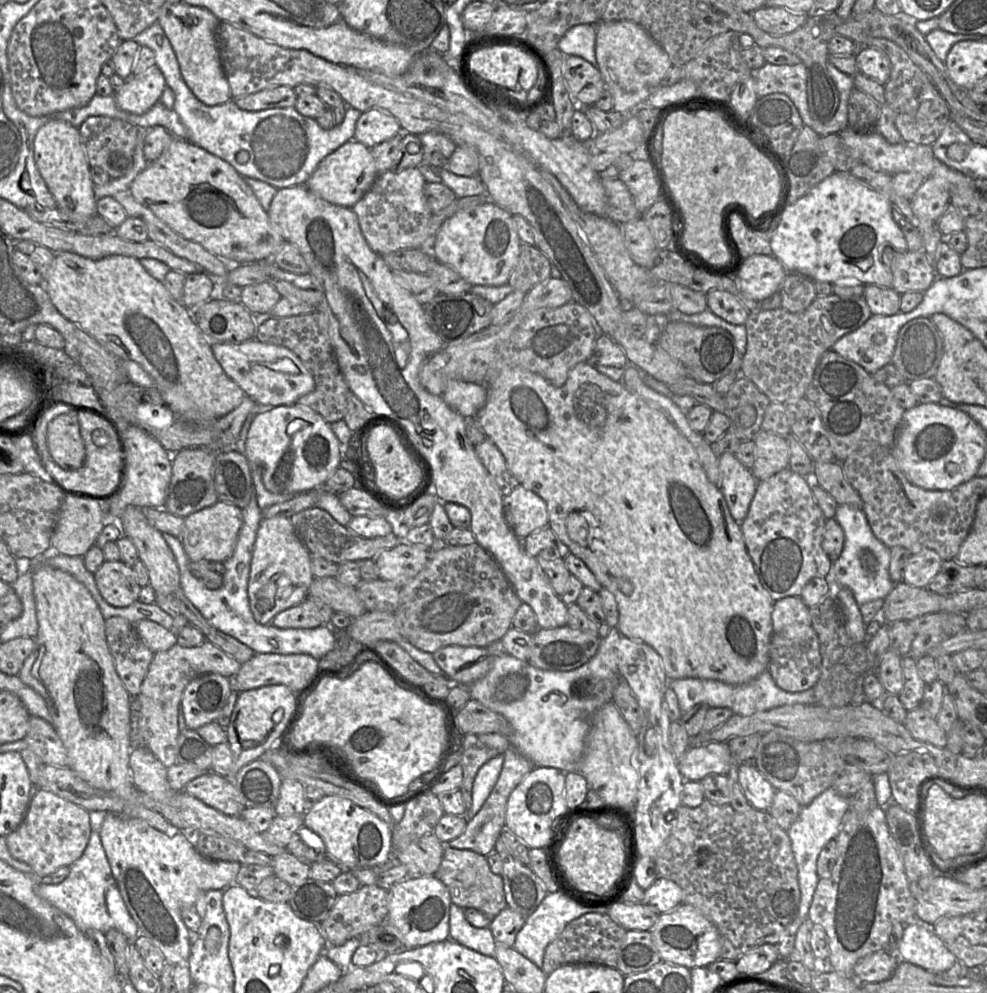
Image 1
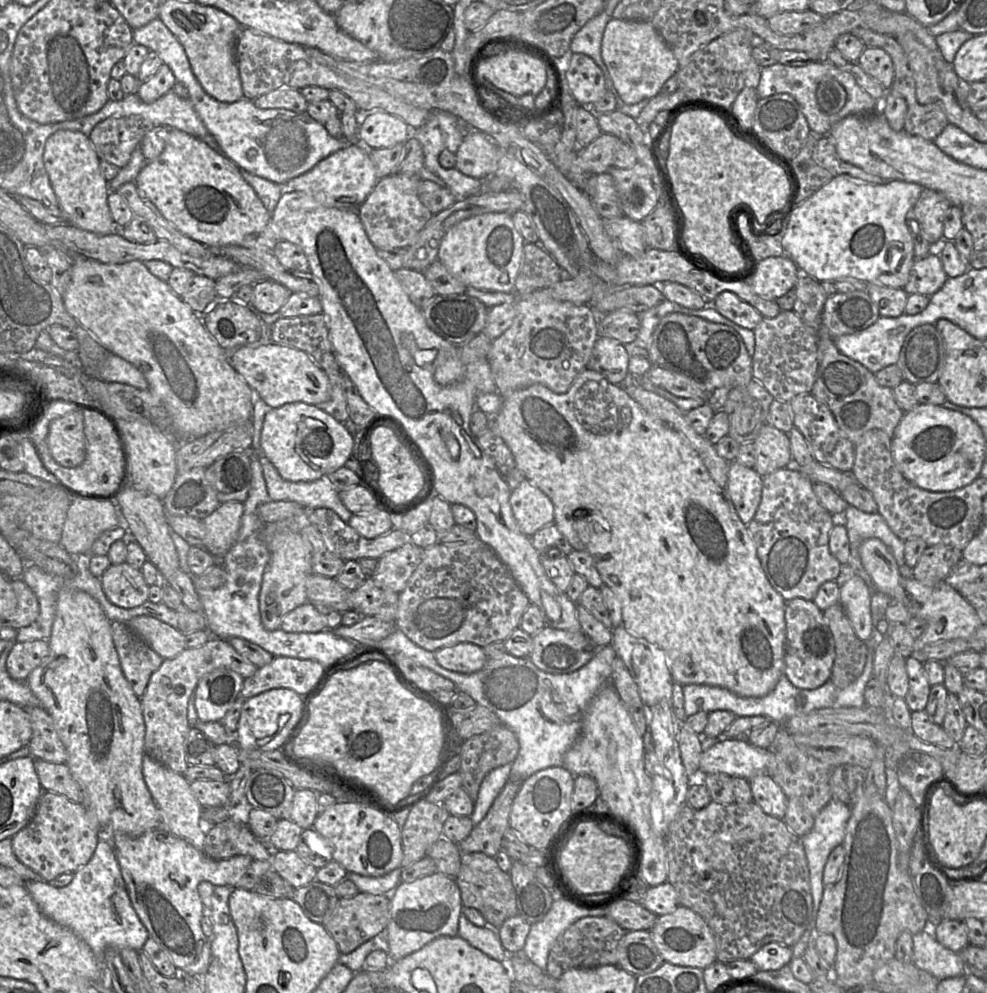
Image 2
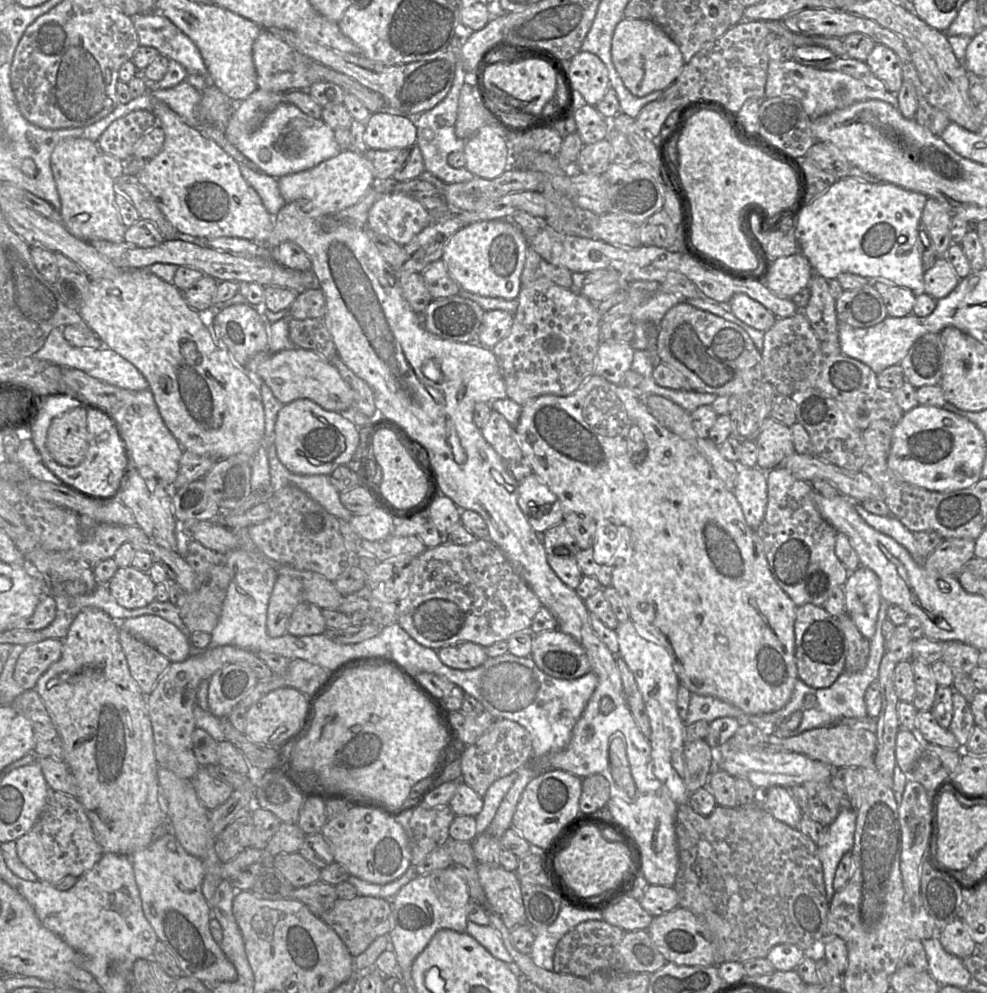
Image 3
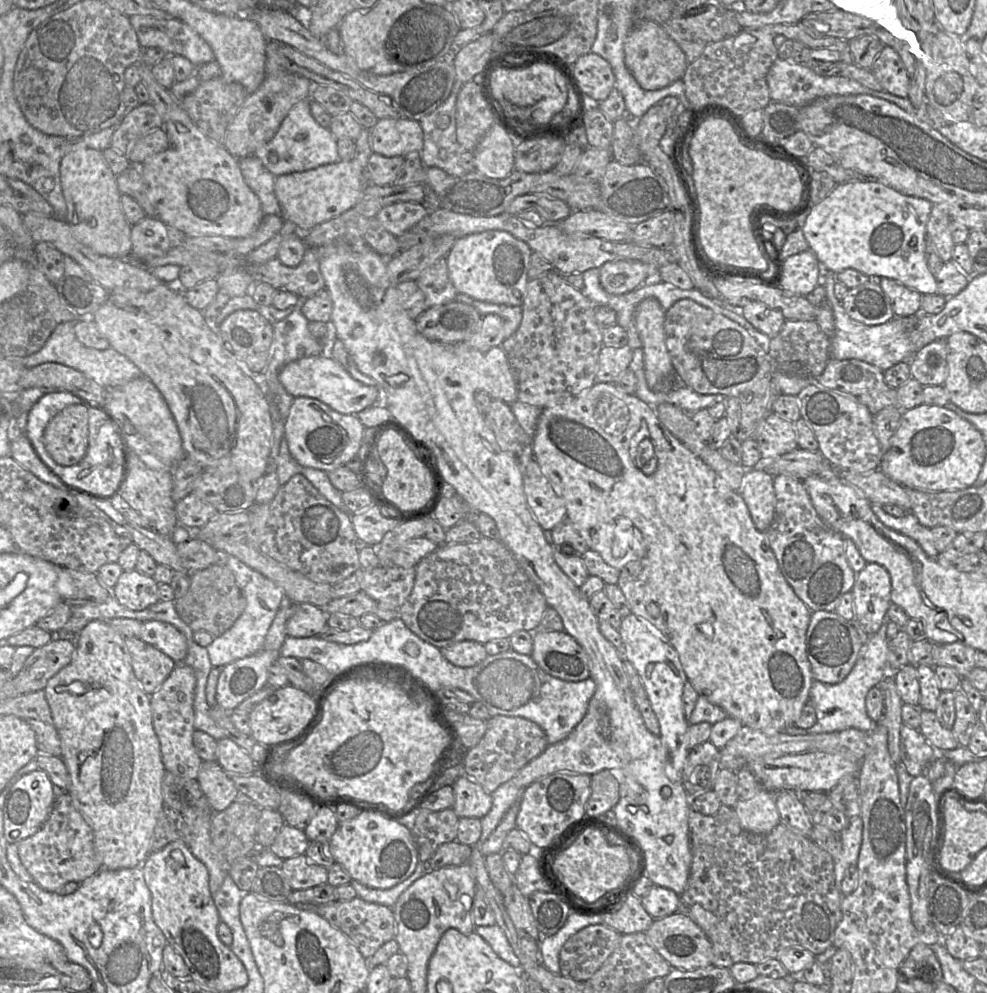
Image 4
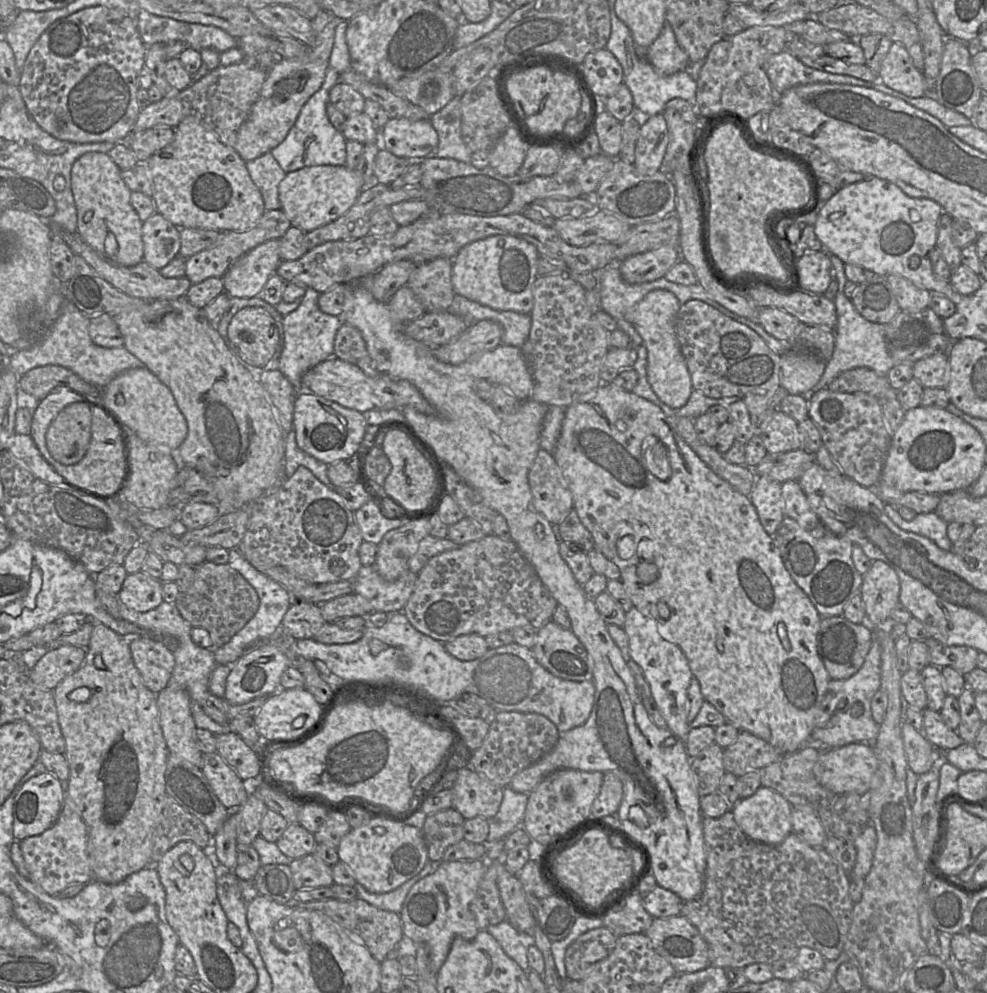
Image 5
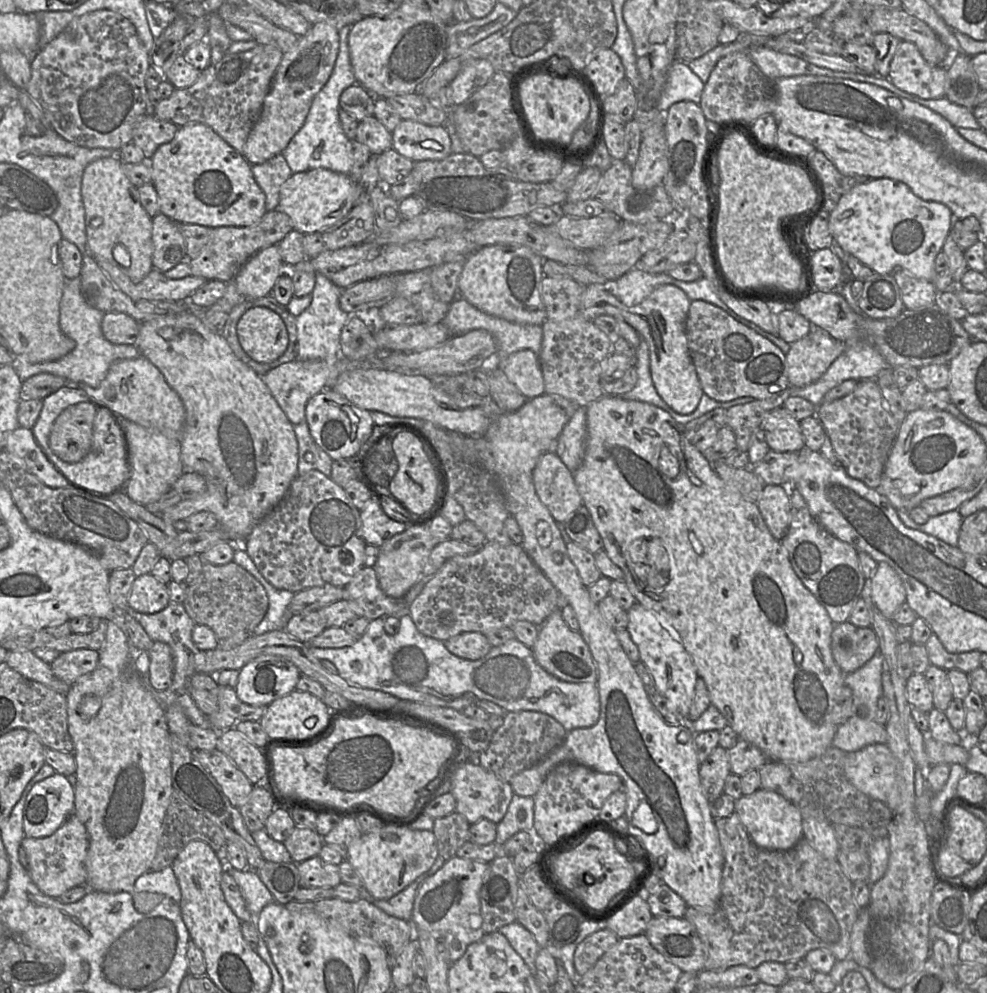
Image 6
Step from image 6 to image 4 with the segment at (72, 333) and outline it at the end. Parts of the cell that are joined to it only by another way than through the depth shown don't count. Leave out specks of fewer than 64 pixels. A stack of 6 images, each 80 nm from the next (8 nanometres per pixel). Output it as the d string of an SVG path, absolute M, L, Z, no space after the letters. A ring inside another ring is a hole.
M73 321L58 324L43 347L36 353L20 358L20 363L26 368L33 368L46 362L59 363L84 373L106 389L143 376L140 369L133 362L113 348L97 350L80 343L74 333L74 324Z

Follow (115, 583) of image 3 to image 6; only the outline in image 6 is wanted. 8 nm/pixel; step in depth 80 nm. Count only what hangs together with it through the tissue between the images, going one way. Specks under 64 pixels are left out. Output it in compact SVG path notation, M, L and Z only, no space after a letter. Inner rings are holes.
M151 573L137 576L129 594L129 606L141 613L156 613L169 603L167 584Z

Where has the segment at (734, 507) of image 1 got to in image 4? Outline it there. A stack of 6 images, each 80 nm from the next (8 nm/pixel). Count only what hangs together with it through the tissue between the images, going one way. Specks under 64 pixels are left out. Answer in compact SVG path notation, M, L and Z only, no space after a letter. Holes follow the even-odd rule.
M762 469L746 470L736 491L747 505L755 527L761 532L768 529L774 517L776 498L773 478Z

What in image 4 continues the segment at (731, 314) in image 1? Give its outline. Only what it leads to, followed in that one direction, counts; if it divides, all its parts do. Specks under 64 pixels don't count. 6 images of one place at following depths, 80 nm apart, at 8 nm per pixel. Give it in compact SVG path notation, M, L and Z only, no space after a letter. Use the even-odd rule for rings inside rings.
M761 302L748 303L740 309L740 313L755 329L770 339L778 335L786 322L781 312Z

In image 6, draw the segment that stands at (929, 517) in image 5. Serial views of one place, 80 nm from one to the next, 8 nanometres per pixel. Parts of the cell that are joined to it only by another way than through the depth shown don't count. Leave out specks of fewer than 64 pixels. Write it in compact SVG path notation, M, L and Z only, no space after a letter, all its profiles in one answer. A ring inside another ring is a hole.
M952 510L932 516L923 524L913 521L906 511L897 511L899 518L907 527L934 536L951 546L957 546L963 521L959 511Z

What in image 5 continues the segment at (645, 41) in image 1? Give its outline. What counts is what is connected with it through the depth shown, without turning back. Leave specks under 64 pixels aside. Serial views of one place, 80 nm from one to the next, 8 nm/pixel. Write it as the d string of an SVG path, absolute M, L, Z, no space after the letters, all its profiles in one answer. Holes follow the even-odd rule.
M668 22L664 24L659 36L647 49L644 59L665 75L685 70L690 63L687 53L678 44Z

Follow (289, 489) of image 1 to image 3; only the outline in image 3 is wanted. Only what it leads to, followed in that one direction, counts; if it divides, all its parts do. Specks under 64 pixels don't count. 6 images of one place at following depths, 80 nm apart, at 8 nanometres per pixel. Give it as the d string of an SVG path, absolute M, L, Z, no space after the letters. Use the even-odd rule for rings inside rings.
M297 399L284 405L275 422L274 446L280 462L292 473L298 475L329 475L338 466L354 459L360 443L360 429L345 413L327 411L309 399Z

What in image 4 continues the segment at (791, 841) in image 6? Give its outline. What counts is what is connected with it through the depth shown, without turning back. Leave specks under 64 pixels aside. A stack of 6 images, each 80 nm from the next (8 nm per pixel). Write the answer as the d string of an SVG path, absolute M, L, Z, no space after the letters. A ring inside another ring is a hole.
M762 788L752 798L738 800L733 809L742 828L751 833L767 834L781 823L774 793Z

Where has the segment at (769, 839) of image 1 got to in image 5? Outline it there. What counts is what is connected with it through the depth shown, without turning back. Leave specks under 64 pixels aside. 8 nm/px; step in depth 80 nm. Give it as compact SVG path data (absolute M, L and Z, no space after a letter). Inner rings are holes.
M731 809L717 818L702 816L703 838L706 851L706 873L702 892L693 900L683 901L681 915L686 917L699 931L708 947L710 965L716 967L744 968L753 963L771 964L779 959L793 960L801 947L809 947L820 952L826 960L838 958L845 950L847 934L850 929L854 902L849 894L850 877L840 863L823 848L815 848L799 835L791 832L780 844L764 844L750 839L735 821Z

